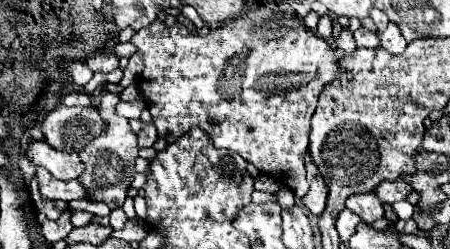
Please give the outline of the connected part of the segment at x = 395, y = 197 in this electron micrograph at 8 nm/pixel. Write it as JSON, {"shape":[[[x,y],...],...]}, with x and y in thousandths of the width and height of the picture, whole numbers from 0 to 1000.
{"shape":[[[893,719],[884,727],[849,727],[840,751],[836,751],[836,783],[849,815],[880,815],[880,807],[893,807],[911,783],[911,743],[902,743]]]}

